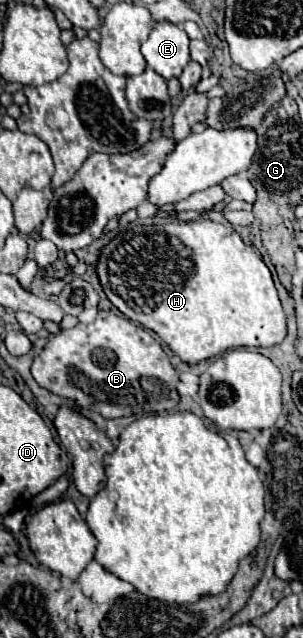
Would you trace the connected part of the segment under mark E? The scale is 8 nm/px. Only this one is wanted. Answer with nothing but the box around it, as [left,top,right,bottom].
[142,21,190,79]

